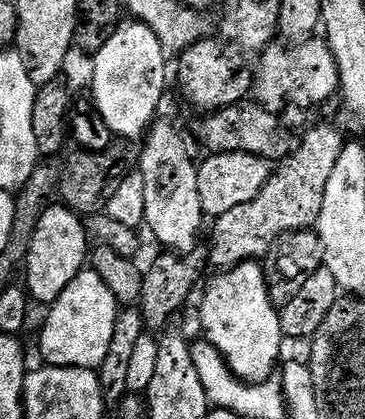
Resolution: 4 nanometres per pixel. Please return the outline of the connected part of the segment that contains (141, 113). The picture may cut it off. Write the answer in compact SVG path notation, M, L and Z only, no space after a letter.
M133 19L121 22L106 45L93 56L90 97L113 136L132 141L128 139L141 138L151 127L166 89L166 58L157 34Z

